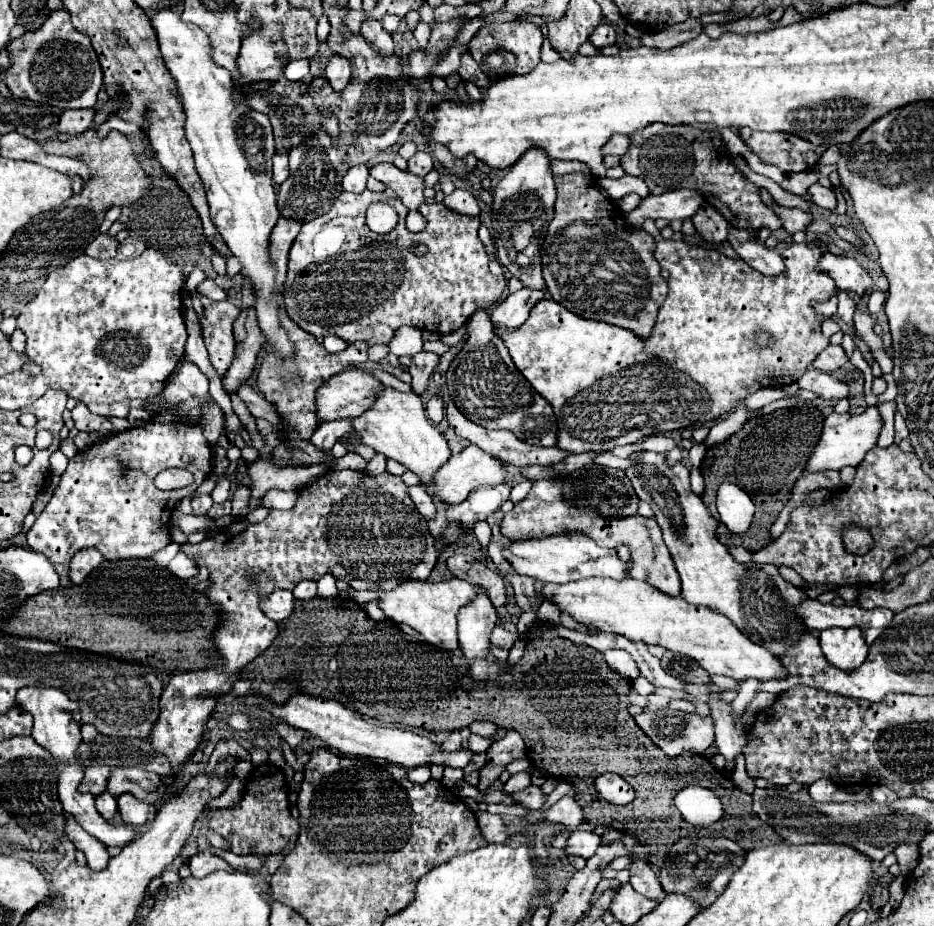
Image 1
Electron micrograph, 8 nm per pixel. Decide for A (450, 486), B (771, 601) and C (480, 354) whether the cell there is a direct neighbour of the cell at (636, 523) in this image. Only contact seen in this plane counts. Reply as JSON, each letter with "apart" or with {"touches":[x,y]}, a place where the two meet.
{"A":"apart","B":{"touches":[669,553]},"C":"apart"}

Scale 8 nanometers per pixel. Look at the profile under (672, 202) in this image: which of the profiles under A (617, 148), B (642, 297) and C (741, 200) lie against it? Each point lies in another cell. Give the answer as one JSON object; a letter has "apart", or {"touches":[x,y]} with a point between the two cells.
{"A":"apart","B":{"touches":[630,223]},"C":{"touches":[680,188]}}

